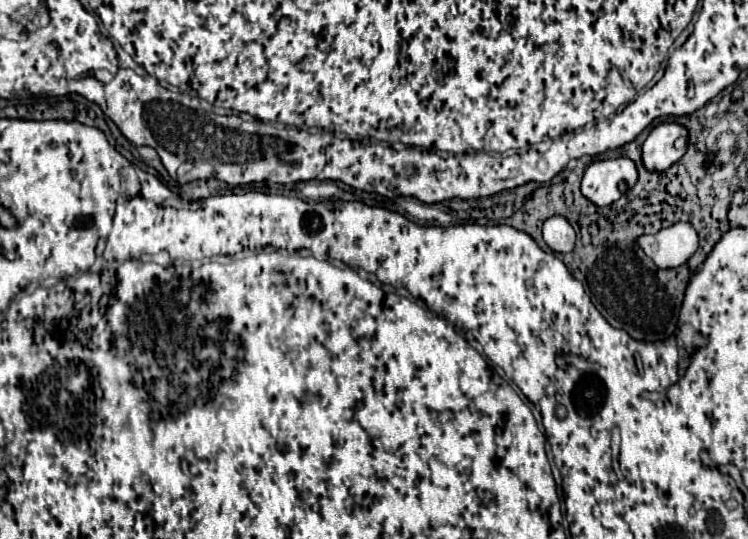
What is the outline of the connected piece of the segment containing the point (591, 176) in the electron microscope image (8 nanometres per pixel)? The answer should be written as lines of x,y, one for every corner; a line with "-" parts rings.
622,156
622,158
614,158
614,160
598,160
598,162
592,162
584,172
582,194
596,206
608,206
608,204
620,200
624,190
630,190
636,182
638,182
638,170
630,158

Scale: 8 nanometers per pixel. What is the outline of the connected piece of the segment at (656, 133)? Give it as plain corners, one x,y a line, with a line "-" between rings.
662,122
652,128
642,146
642,160
650,172
662,172
678,162
688,144
688,130
676,122

